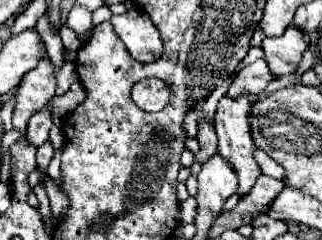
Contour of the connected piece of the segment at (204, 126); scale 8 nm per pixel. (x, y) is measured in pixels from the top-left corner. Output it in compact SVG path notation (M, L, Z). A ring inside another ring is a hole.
M200 122L198 124L198 144L200 144L200 150L196 154L196 162L204 164L210 156L216 154L216 132L214 132L214 126L210 122Z

